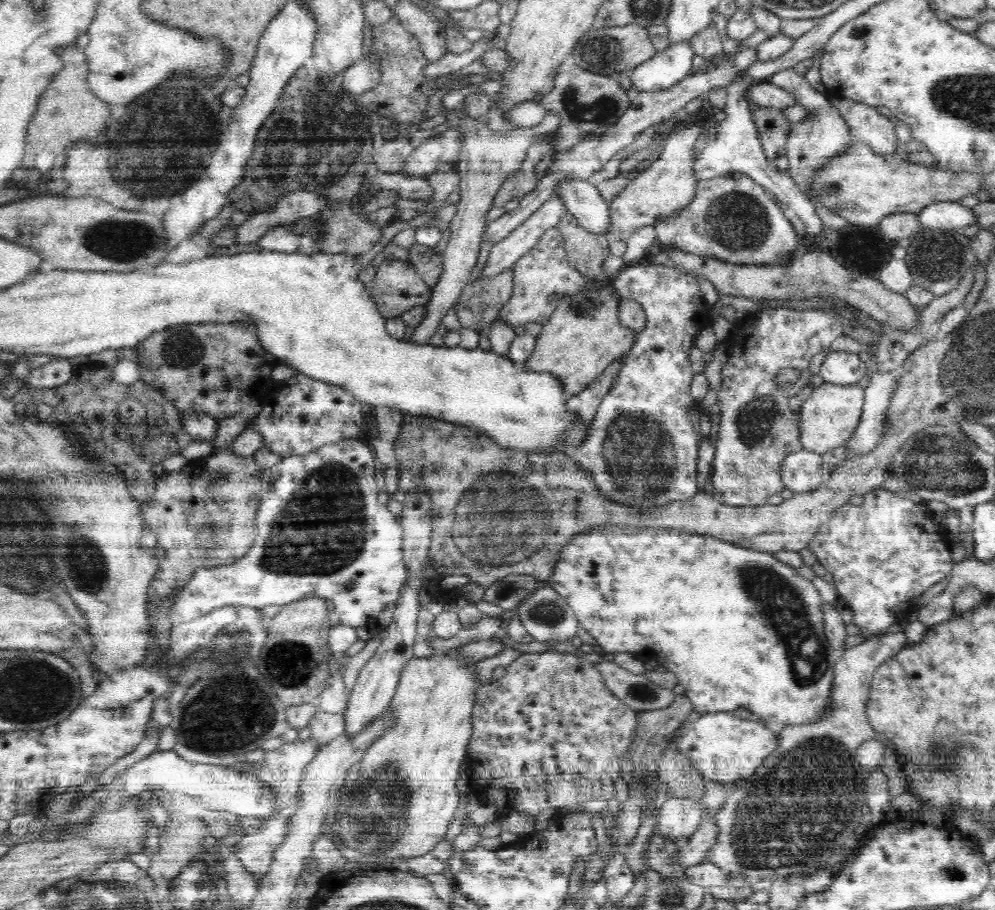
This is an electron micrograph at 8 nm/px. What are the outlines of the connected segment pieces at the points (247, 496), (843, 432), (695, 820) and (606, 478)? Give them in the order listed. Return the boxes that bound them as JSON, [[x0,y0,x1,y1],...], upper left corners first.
[[143,445,263,606],[799,382,865,454],[655,797,703,841],[571,264,710,508]]

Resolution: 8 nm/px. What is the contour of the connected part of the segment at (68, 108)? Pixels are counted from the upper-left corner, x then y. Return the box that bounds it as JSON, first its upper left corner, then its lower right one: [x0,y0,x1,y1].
[12,45,110,196]

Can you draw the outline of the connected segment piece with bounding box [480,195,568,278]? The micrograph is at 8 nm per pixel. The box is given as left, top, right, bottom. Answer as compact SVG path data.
M552 196L522 226L518 226L490 249L480 278L512 269L517 260L536 246L540 236L550 228L557 227L567 213L564 201L559 196Z

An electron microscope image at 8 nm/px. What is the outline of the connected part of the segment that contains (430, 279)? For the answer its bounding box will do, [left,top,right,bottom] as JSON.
[408,243,443,286]

